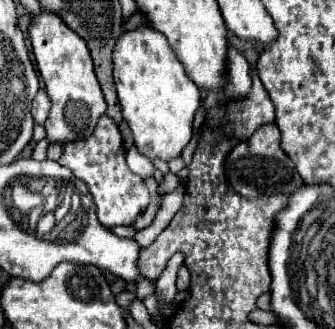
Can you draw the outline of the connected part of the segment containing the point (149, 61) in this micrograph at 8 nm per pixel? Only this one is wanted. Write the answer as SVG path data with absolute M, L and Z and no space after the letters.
M151 26L125 30L113 50L113 80L123 108L123 120L127 120L135 136L135 146L147 158L161 158L167 162L179 156L193 136L191 124L201 98L167 38Z

